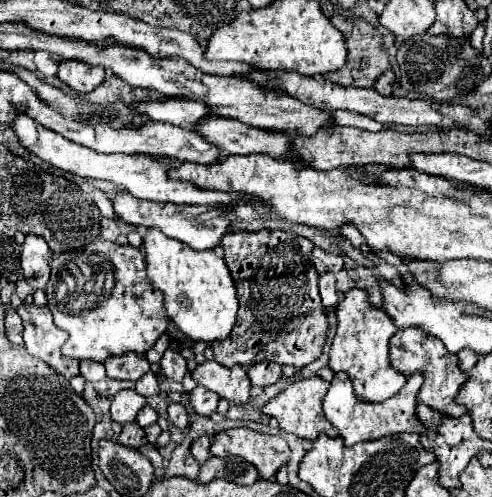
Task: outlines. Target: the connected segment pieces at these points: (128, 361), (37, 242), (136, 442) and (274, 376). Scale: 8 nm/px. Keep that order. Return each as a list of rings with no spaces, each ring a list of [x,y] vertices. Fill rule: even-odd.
[[[128,352],[124,356],[112,356],[104,362],[104,366],[106,366],[106,372],[110,378],[130,380],[130,382],[138,382],[150,370],[148,360],[134,352]]]
[[[28,234],[24,244],[22,244],[22,254],[20,254],[20,266],[24,270],[24,278],[32,288],[44,290],[48,284],[50,276],[50,260],[52,252],[42,236]]]
[[[128,422],[124,424],[124,430],[120,432],[120,436],[116,438],[118,444],[122,446],[128,446],[128,448],[140,448],[144,444],[148,444],[146,436],[144,436],[144,430],[136,424],[136,422]]]
[[[260,362],[250,366],[248,370],[252,386],[270,386],[280,380],[282,376],[282,366],[276,362]]]

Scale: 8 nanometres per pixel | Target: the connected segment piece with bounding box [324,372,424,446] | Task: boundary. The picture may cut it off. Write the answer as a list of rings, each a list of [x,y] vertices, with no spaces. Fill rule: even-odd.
[[[338,372],[338,374],[334,374],[334,378],[330,382],[330,390],[324,398],[324,414],[332,422],[332,426],[338,428],[340,438],[344,440],[344,446],[354,446],[358,442],[378,440],[378,438],[402,434],[402,432],[420,432],[422,434],[424,428],[420,428],[420,424],[416,424],[416,392],[420,390],[422,382],[424,380],[420,374],[410,376],[408,382],[404,384],[404,388],[396,396],[392,396],[380,404],[368,404],[368,402],[356,400],[356,396],[352,392],[352,382],[348,380],[348,376],[344,376],[344,372]]]

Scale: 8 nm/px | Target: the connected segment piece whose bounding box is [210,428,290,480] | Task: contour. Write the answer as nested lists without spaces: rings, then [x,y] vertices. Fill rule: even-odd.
[[[232,428],[214,436],[210,452],[214,456],[240,456],[250,462],[262,480],[270,480],[290,460],[288,442],[280,436]]]

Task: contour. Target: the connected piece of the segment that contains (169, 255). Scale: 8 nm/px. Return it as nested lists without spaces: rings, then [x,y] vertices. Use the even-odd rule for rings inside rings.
[[[150,228],[144,238],[148,278],[154,288],[164,294],[164,306],[168,318],[194,342],[224,340],[234,324],[238,298],[230,270],[214,250],[194,250],[188,244],[180,244],[164,236],[158,228]]]

